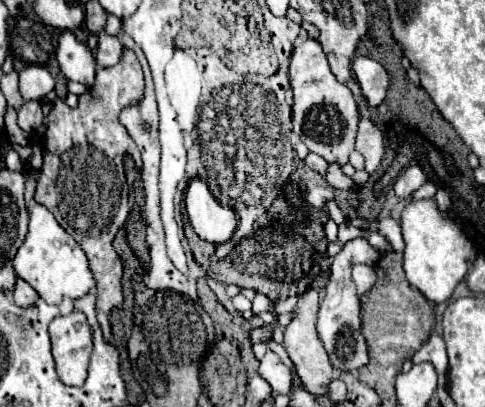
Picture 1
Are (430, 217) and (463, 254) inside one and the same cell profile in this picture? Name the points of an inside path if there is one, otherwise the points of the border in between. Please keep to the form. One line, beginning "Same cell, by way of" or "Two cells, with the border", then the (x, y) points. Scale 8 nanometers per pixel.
Same cell, by way of (447, 234)

